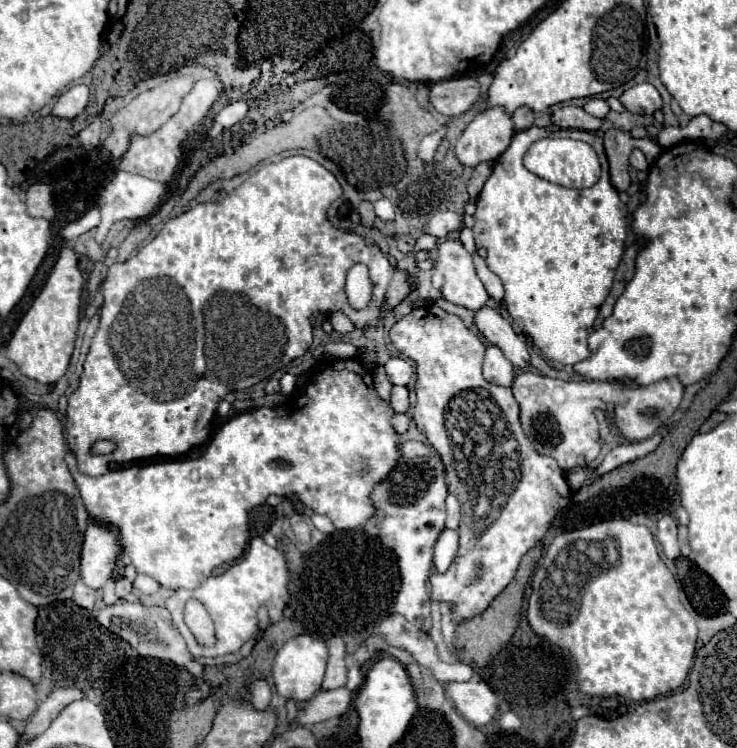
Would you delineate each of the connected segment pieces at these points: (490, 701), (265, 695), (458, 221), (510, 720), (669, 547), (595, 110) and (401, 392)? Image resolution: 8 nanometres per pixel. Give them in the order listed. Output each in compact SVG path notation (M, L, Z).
M473 675L469 681L461 683L443 683L443 691L457 713L461 713L463 719L477 727L491 723L501 711L501 701L497 693L479 675Z
M257 679L257 681L249 687L247 695L249 695L249 701L251 701L257 709L267 709L267 705L269 705L269 701L271 701L271 687L269 687L267 679Z
M443 211L443 213L437 213L431 221L427 221L425 231L439 237L439 239L443 239L443 237L447 237L447 233L457 231L461 227L463 227L463 215L461 213Z
M505 713L499 717L499 723L505 731L515 731L521 727L521 719L515 715L515 713Z
M663 515L659 519L659 531L657 539L663 547L663 553L667 559L677 559L679 557L679 545L677 545L677 523L671 515Z
M591 99L583 109L585 109L587 113L599 117L599 119L603 119L603 117L609 113L609 105L607 105L607 101L603 101L603 99Z
M393 387L393 391L391 391L391 407L393 407L395 413L407 413L407 409L409 409L407 387Z

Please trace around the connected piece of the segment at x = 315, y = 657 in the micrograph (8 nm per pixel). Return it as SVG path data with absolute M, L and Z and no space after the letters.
M315 635L293 637L279 649L279 653L275 655L275 661L273 661L273 681L275 681L279 695L291 697L295 701L313 697L321 687L321 679L325 675L325 665L327 665L327 647L323 641L319 641Z

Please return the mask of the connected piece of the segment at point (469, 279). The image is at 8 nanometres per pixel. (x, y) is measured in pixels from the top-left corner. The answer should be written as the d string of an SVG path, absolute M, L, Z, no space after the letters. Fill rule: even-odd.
M441 241L439 257L433 267L433 287L441 291L443 299L467 309L481 309L487 305L489 293L479 281L473 259L461 241Z

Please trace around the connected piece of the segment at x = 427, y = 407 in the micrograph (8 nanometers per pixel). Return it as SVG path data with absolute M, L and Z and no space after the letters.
M431 303L431 305L423 305L423 307L417 307L415 311L411 311L409 315L405 315L401 321L397 321L393 327L391 327L391 341L395 345L395 349L401 353L401 357L405 359L413 359L415 365L417 365L417 383L415 383L415 393L417 393L417 403L415 403L415 413L413 413L413 419L417 423L417 429L425 433L427 441L439 451L443 463L445 463L445 471L447 471L447 483L449 483L449 491L459 499L461 503L461 511L463 511L463 519L461 519L461 527L459 527L459 535L461 535L461 543L459 543L459 551L457 551L457 557L455 557L455 563L449 567L447 573L433 573L431 575L431 601L435 603L445 603L445 605L453 605L449 617L451 621L457 625L457 623L463 623L463 621L469 621L473 619L475 615L483 613L491 601L513 581L515 577L515 571L519 567L519 561L521 557L533 549L541 539L543 535L547 533L551 521L555 519L557 511L563 509L569 501L571 501L571 489L565 481L565 475L563 471L559 469L559 465L555 463L555 459L547 459L547 457L541 457L541 455L535 455L535 449L531 447L531 441L523 435L523 429L521 429L521 423L519 423L519 405L511 393L511 387L499 387L499 385L493 385L489 381L483 379L481 375L481 363L483 363L483 355L485 355L485 343L483 339L479 337L477 331L465 327L463 319L457 317L457 315L449 315L445 309L441 309L439 305Z

